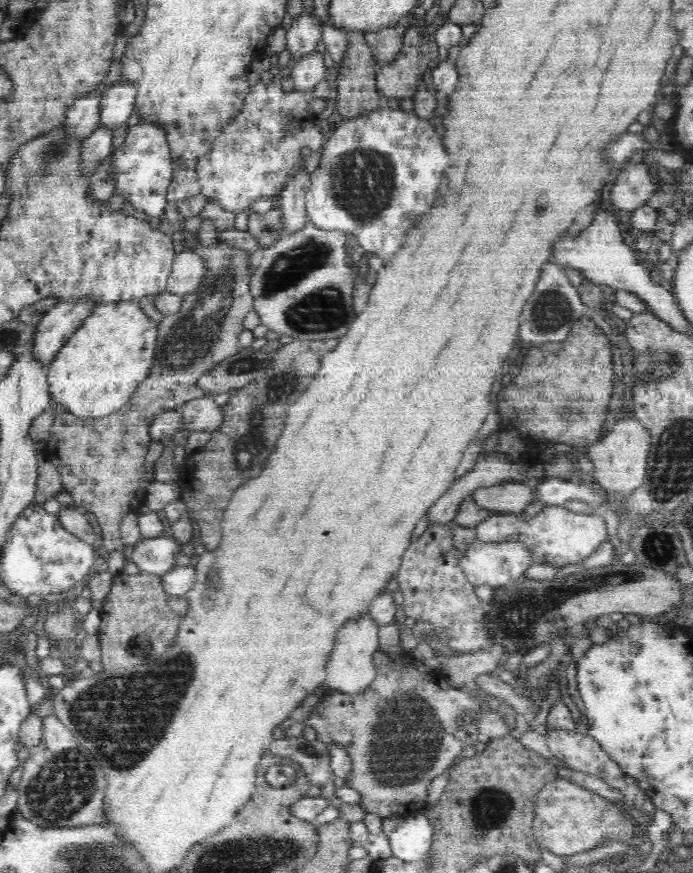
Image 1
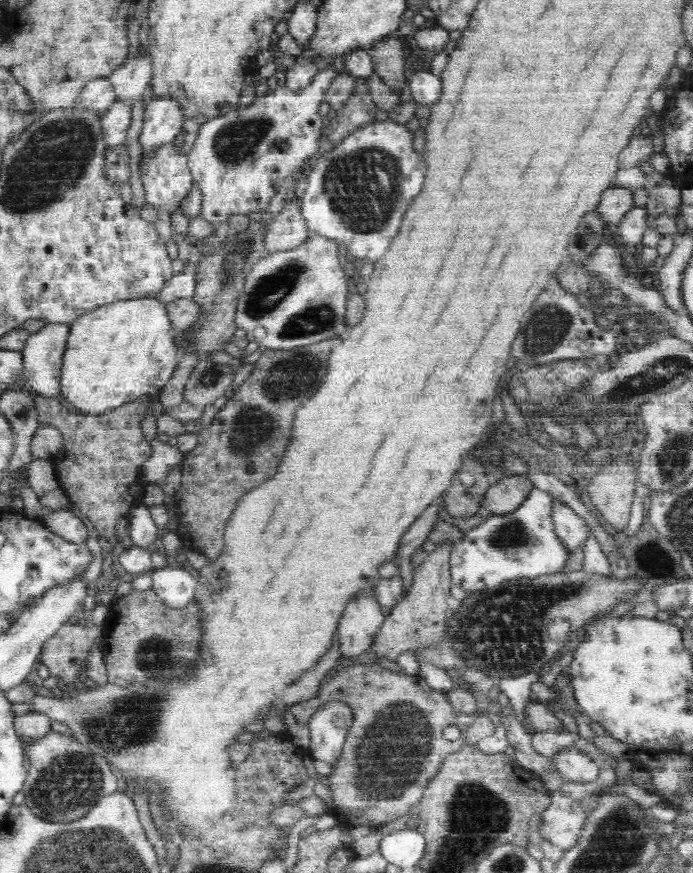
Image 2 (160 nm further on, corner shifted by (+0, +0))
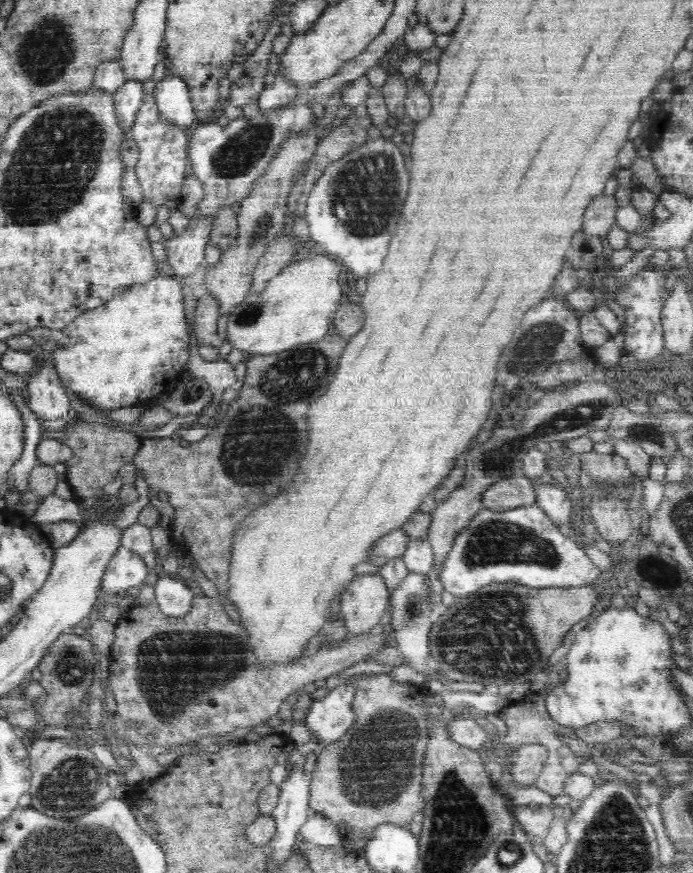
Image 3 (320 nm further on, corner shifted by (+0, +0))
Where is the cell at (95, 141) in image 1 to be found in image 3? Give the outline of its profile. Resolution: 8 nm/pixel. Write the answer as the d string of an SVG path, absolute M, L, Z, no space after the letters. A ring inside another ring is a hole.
M127 79L113 92L116 115L120 127L124 129L122 134L124 138L130 138L132 125L145 97L142 83L142 81Z

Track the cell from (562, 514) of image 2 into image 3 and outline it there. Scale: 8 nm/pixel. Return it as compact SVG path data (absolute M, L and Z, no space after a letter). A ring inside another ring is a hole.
M554 483L536 485L535 493L535 503L547 513L553 522L568 526L570 508L572 508L568 493L559 484Z

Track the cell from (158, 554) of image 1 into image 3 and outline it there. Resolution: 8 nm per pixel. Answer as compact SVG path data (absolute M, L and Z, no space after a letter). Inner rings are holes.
M121 546L103 574L100 586L102 594L121 597L128 588L139 587L148 571L142 556Z

